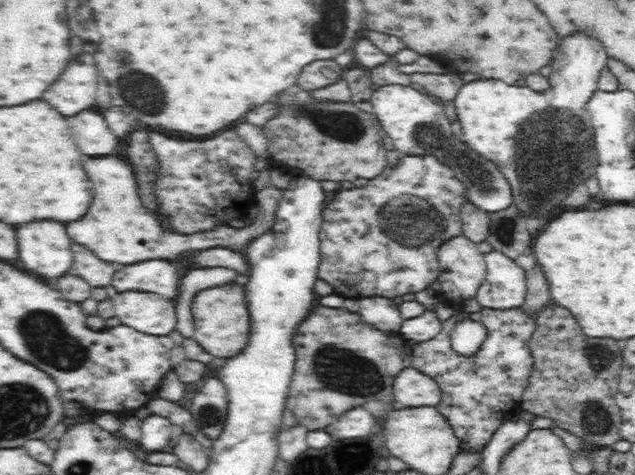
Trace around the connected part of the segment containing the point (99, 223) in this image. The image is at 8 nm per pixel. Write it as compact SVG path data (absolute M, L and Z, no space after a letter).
M112 153L104 156L84 156L84 168L86 168L88 178L92 181L95 190L94 198L86 215L82 216L80 220L66 225L66 233L73 242L88 247L106 263L129 265L152 259L177 262L186 252L215 246L228 247L241 252L240 250L248 244L251 238L270 230L270 226L274 224L274 211L284 190L271 183L264 189L256 191L255 202L259 205L260 211L251 224L246 225L245 228L236 229L227 225L215 228L214 231L190 235L164 232L158 215L151 209L144 208L139 199L138 185L132 167L124 162L124 158L116 158L116 156L118 154Z

